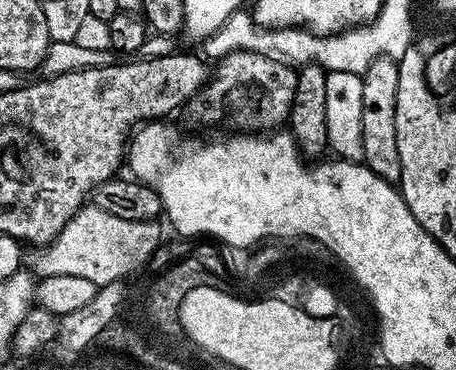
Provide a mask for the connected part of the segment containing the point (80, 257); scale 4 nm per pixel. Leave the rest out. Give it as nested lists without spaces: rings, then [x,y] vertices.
[[[87,203],[68,219],[54,241],[35,252],[38,254],[34,257],[33,272],[45,276],[76,275],[90,279],[98,287],[121,281],[137,265],[145,266],[162,244],[164,234],[158,224],[157,220],[120,219],[120,215],[108,215],[108,211]]]

